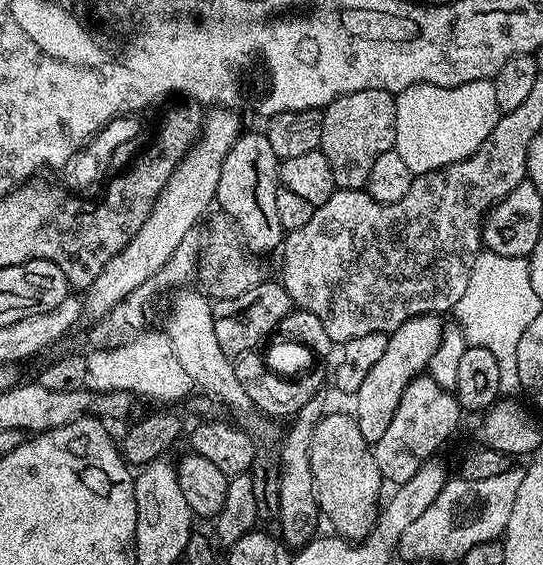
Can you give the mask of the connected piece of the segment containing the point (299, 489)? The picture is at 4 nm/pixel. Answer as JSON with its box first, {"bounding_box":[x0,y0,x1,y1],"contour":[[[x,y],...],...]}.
{"bounding_box":[277,395,327,547],"contour":[[[318,395],[307,399],[303,407],[299,407],[297,414],[288,422],[289,430],[281,441],[281,457],[279,468],[281,482],[279,483],[279,515],[277,522],[281,527],[280,540],[293,547],[300,547],[318,536],[317,493],[313,490],[313,476],[311,475],[311,435],[315,435],[315,427],[327,412],[324,396]]]}

